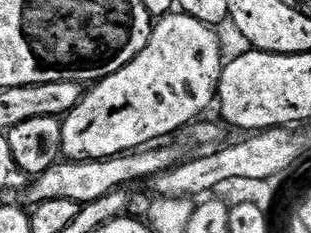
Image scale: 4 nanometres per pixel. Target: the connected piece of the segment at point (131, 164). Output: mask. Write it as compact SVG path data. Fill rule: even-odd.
M169 143L160 147L142 147L132 153L123 153L119 157L108 157L98 161L70 161L62 159L56 161L47 171L32 178L28 189L24 190L24 204L32 207L39 203L47 203L47 199L71 199L71 203L84 206L111 195L117 190L124 190L132 181L148 182L155 175L159 175L179 164L183 155L177 149L172 149Z

